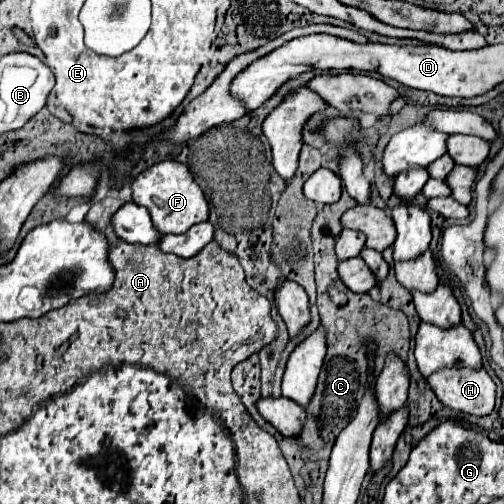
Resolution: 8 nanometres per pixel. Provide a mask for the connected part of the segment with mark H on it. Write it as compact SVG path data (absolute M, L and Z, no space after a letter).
M442 367L428 377L436 397L450 409L488 415L494 409L496 385L484 367Z

